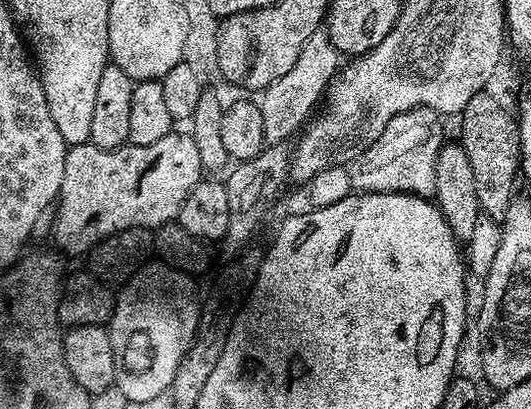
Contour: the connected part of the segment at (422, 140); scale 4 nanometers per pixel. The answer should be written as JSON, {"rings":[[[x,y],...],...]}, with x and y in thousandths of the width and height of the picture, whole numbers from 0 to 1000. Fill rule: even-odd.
{"rings":[[[778,264],[761,279],[746,279],[746,289],[723,308],[723,328],[716,328],[701,357],[659,394],[661,462],[667,469],[766,469],[778,479],[815,482],[821,465],[821,386],[836,350],[832,303],[825,293],[831,293],[827,276],[815,274],[812,264]]]}

